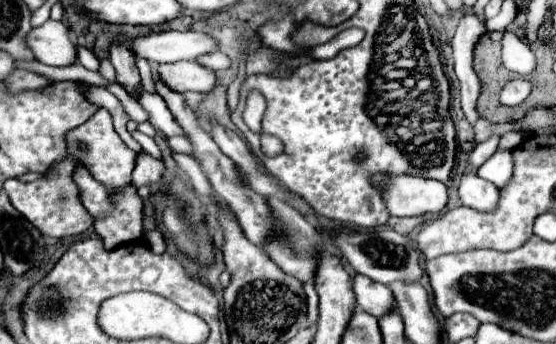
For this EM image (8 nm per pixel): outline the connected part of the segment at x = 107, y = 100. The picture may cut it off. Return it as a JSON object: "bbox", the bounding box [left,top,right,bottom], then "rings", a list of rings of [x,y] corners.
{"bbox":[83,85,143,151],"rings":[[[85,85],[83,87],[83,95],[93,103],[93,105],[97,105],[97,107],[103,107],[103,109],[107,109],[109,113],[111,113],[111,117],[113,117],[113,125],[115,125],[115,131],[119,133],[119,137],[125,141],[125,145],[127,147],[131,147],[133,151],[143,151],[143,147],[129,135],[129,131],[127,131],[127,121],[129,121],[129,115],[125,113],[125,109],[123,109],[123,105],[119,103],[119,99],[113,95],[113,93],[109,93],[105,87],[97,87],[97,85]]]}

